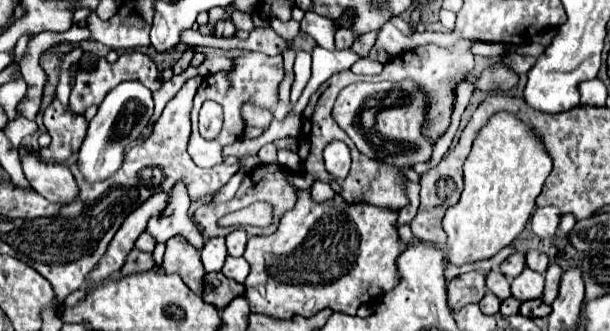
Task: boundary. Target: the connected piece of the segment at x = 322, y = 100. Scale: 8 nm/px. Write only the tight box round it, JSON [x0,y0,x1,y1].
[301,69,365,181]

